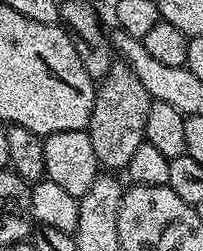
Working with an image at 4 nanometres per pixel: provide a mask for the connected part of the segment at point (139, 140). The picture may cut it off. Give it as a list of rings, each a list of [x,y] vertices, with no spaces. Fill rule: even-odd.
[[[114,62],[109,73],[96,85],[93,94],[93,109],[89,119],[88,133],[91,146],[95,146],[95,158],[105,170],[128,169],[135,150],[146,143],[147,114],[151,97],[128,64]]]

